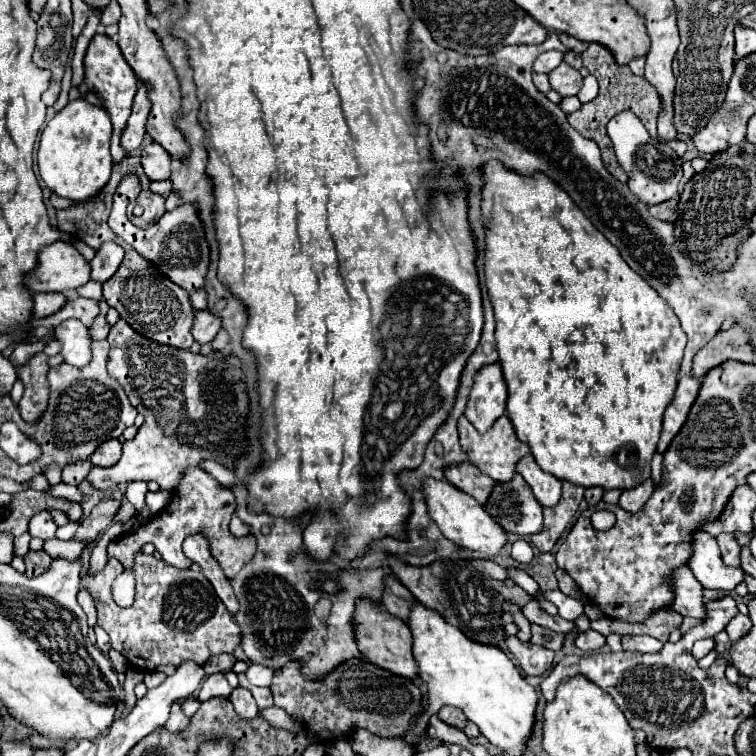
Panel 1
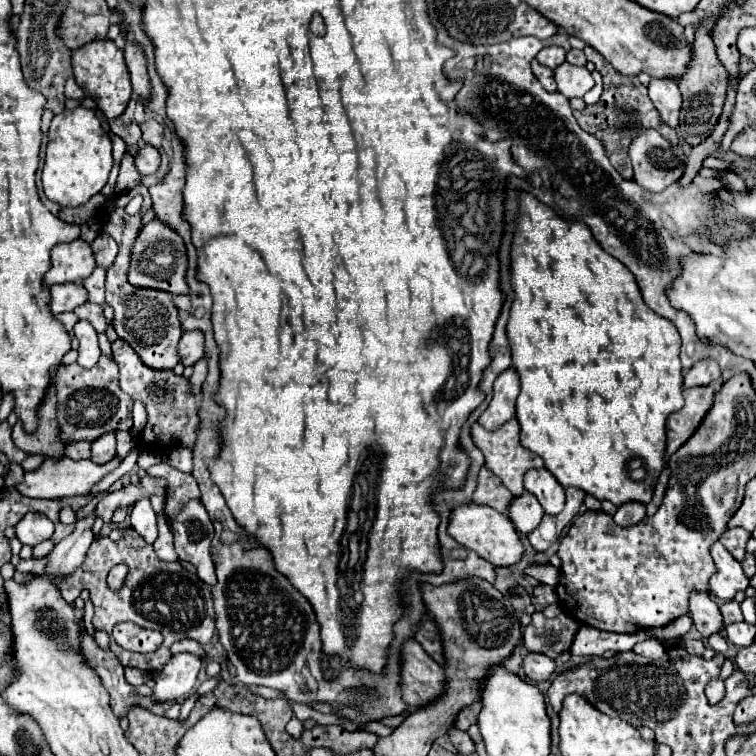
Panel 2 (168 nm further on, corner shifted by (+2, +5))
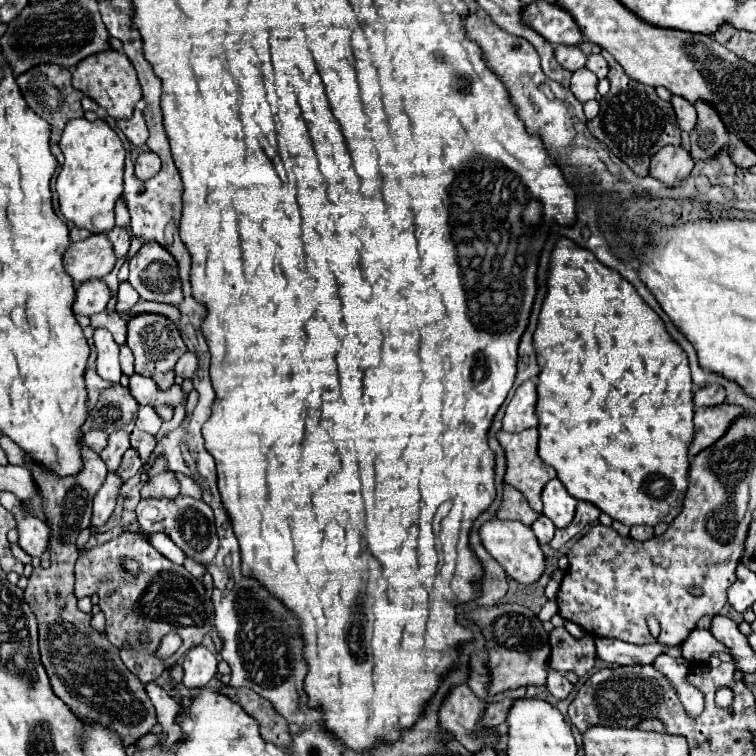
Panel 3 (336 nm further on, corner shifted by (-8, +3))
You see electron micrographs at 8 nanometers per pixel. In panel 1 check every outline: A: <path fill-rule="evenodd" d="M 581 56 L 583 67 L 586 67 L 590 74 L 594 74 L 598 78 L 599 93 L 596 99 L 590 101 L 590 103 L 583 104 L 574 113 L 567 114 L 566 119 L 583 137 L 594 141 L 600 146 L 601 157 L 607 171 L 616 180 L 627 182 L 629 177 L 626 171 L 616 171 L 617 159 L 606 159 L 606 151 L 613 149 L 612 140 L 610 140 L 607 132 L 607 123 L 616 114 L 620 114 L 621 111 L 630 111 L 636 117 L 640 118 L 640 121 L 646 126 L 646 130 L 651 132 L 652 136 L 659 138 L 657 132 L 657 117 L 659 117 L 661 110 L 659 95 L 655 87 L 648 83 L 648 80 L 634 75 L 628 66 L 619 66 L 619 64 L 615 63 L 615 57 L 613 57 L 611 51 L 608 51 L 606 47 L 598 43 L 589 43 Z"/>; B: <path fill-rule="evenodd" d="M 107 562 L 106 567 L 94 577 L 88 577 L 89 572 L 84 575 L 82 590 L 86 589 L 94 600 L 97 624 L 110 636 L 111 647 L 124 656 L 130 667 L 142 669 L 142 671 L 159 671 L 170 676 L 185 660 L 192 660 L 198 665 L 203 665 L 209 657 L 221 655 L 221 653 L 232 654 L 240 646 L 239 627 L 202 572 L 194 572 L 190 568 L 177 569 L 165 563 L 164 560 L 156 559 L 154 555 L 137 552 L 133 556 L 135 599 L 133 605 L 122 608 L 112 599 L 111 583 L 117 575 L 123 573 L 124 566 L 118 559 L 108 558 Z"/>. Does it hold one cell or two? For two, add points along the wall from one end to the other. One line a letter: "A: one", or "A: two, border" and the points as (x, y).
A: one
B: one

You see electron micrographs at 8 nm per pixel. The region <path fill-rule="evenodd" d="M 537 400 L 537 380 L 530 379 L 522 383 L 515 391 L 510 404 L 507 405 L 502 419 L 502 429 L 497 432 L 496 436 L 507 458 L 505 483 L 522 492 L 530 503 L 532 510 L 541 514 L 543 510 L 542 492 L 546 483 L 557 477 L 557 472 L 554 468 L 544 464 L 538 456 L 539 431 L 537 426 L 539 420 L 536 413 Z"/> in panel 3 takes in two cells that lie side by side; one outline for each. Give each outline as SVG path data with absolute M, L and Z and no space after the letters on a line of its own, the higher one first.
M530 379L521 384L507 405L502 419L503 432L519 433L539 424L536 413L538 400L537 380Z
M537 427L528 428L528 430L519 433L508 433L499 430L496 436L507 458L507 470L504 477L505 483L522 492L530 503L532 510L541 514L543 510L542 492L546 483L557 477L557 472L554 468L544 464L540 456L538 456L539 431Z

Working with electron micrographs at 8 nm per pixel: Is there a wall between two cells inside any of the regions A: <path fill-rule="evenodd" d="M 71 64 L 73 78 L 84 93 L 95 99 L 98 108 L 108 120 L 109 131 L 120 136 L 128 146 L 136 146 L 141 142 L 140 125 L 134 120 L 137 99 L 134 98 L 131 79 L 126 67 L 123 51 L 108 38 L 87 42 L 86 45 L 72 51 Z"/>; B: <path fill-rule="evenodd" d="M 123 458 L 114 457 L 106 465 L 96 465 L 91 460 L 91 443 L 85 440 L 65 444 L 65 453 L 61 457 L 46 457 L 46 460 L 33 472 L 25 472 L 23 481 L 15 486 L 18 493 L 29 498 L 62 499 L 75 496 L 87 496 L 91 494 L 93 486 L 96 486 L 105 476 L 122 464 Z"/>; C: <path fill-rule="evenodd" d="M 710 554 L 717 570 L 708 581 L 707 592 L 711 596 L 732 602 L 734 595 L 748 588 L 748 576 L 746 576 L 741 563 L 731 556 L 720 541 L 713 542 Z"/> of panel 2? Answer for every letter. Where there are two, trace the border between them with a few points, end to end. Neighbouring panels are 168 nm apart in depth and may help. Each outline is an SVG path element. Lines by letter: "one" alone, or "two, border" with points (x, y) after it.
A: two, border (133, 98), (127, 102), (123, 112), (118, 117), (108, 120)
B: two, border (64, 455), (74, 460), (90, 459)
C: one

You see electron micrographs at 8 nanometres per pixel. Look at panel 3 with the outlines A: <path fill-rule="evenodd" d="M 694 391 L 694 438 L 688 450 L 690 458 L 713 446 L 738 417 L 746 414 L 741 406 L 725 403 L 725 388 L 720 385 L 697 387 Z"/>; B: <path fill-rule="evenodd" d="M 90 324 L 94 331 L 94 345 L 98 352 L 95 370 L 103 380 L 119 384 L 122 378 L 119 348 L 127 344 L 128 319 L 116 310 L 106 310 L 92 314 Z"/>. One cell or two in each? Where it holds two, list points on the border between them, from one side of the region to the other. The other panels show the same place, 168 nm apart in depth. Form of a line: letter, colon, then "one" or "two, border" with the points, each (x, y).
A: two, border (724, 403), (709, 406), (695, 407)
B: two, border (96, 329), (103, 327), (120, 345)

